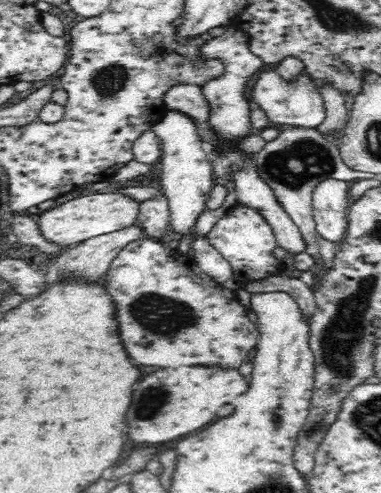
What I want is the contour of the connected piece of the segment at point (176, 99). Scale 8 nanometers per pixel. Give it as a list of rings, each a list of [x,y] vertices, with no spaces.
[[[178,83],[174,87],[168,87],[164,94],[164,103],[170,111],[187,115],[198,125],[204,125],[210,119],[210,104],[197,85]]]

